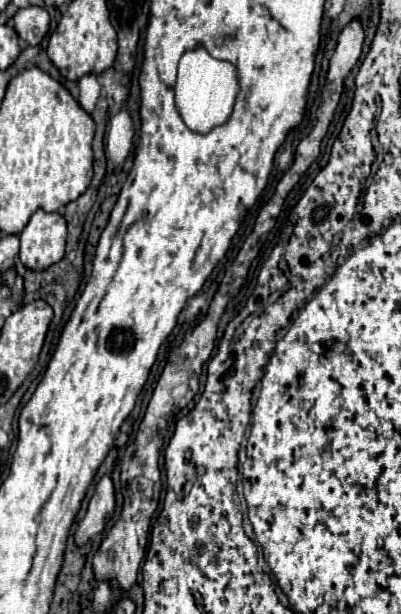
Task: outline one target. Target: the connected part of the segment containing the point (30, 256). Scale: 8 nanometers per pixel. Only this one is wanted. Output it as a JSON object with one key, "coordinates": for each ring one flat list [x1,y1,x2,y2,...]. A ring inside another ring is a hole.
{"coordinates":[[38,211,20,233,20,261,30,271,44,271,64,257,64,245,64,217]]}

